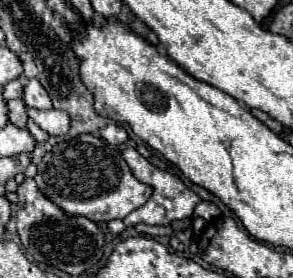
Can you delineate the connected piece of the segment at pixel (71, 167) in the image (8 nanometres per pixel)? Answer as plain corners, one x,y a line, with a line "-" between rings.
77,135
59,141
49,153
43,155
33,177
39,191
51,199
69,217
87,217
95,223
125,219
131,211
141,207
153,193
153,187
137,181
121,155
121,147
105,143
97,135

